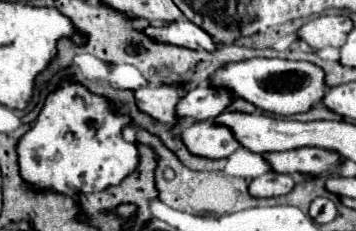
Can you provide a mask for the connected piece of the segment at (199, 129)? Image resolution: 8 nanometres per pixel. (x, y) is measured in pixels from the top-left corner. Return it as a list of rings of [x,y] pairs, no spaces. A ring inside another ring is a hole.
[[[212,121],[194,123],[180,137],[186,143],[188,151],[208,159],[230,157],[240,147],[240,143],[236,141],[236,137],[228,127]]]

